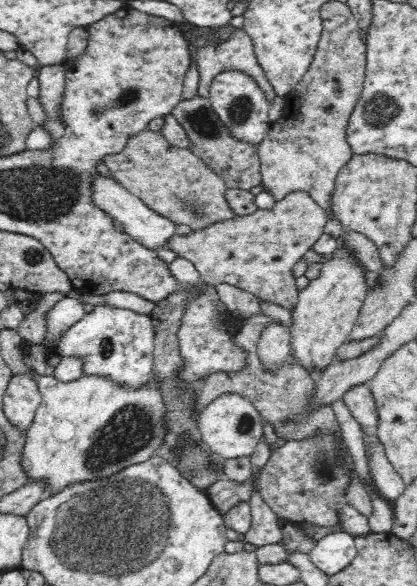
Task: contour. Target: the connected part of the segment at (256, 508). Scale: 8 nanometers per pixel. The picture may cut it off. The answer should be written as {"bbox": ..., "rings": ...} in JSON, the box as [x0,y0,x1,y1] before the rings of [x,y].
{"bbox":[245,490,282,547],"rings":[[[258,490],[252,492],[249,504],[251,507],[251,526],[245,533],[245,541],[253,543],[256,547],[274,542],[282,543],[279,516],[262,500]]]}

